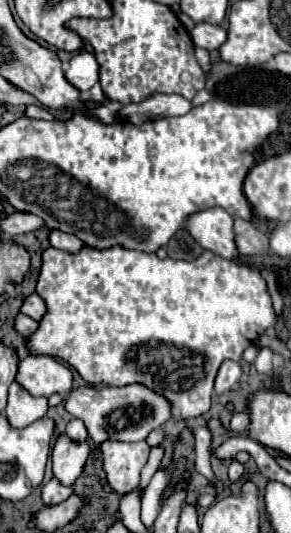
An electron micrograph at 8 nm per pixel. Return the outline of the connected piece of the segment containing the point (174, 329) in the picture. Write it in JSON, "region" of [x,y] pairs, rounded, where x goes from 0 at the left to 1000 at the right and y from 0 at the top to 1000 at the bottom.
{"region":[[[409,460],[361,471],[285,463],[258,478],[175,463],[148,475],[127,550],[162,568],[162,591],[141,598],[134,621],[100,632],[113,662],[230,677],[320,722],[491,719],[567,741],[622,786],[704,775],[725,760],[753,685],[773,674],[821,677],[835,659],[869,647],[904,621],[945,610],[945,583],[897,512],[725,471],[704,471],[670,490],[595,490],[581,482],[546,486],[533,475],[443,471]]]}

